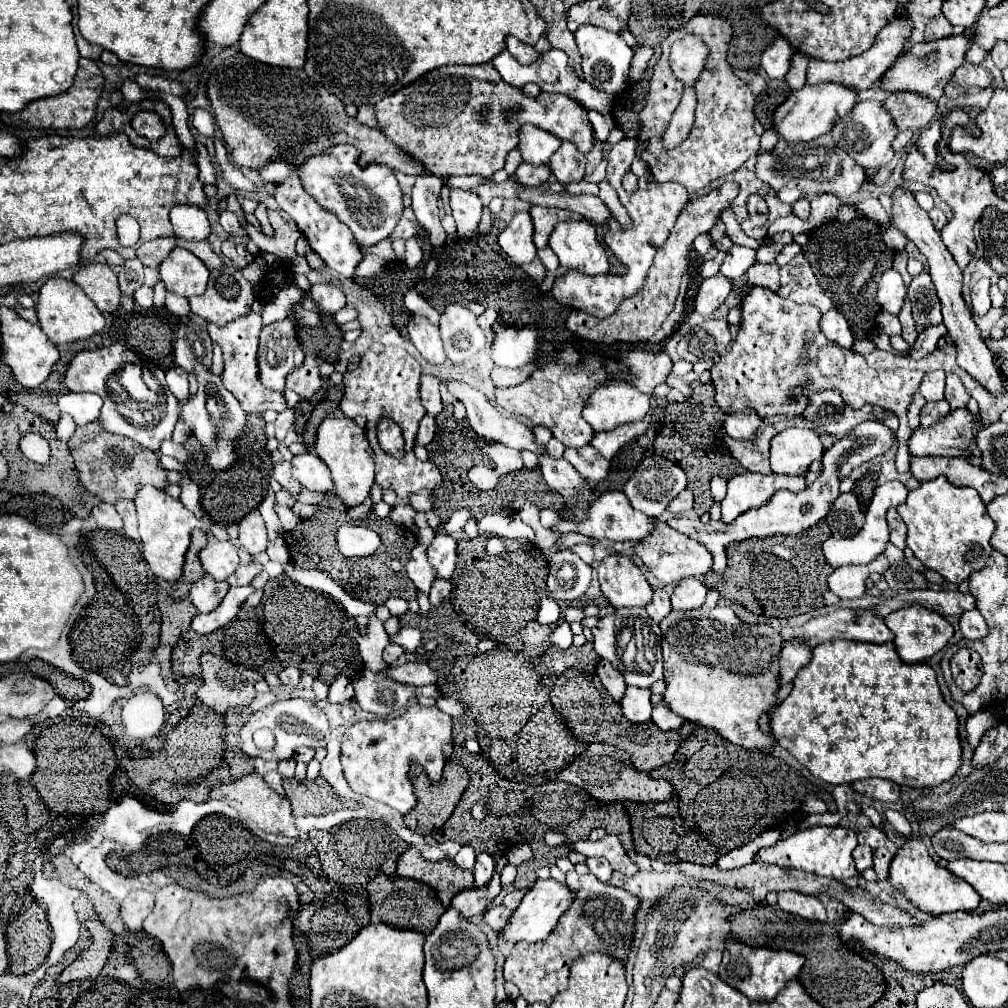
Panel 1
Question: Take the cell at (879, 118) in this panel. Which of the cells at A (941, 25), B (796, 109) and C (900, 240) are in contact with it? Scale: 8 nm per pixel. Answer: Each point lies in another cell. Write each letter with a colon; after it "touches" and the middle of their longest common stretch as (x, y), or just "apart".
A: apart
B: touches (844, 117)
C: apart

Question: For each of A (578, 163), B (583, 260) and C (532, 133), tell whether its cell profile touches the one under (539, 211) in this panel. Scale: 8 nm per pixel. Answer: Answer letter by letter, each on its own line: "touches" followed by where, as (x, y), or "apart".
A: apart
B: touches (554, 228)
C: apart

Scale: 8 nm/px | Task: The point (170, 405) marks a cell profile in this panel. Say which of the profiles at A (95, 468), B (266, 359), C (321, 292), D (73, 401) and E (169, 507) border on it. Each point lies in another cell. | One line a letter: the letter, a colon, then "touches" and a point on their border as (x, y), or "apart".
A: touches (125, 437)
B: apart
C: apart
D: touches (90, 392)
E: apart

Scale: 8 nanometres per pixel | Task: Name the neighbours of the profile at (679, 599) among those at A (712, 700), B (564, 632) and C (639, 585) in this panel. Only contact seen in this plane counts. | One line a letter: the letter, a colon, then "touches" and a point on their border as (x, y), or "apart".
A: touches (686, 609)
B: apart
C: apart

